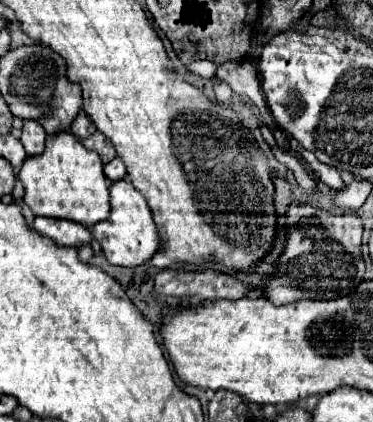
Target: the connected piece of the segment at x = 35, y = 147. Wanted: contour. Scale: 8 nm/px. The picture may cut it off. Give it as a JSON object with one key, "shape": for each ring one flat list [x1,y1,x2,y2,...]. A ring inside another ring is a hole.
{"shape":[[25,121,23,123,23,135,21,135,21,143,27,151,27,155,39,155,45,149,45,129,41,129,41,123,37,121]]}

